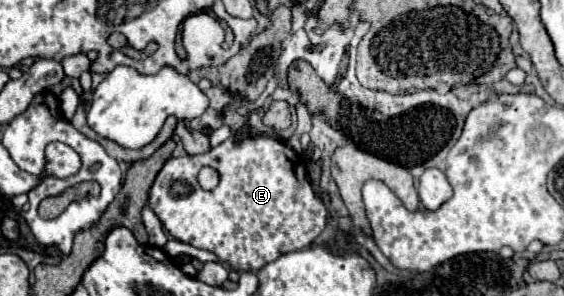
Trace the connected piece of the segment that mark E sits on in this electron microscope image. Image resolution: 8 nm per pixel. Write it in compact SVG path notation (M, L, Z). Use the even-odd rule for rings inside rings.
M255 135L243 141L227 139L205 155L171 157L163 165L151 187L149 205L161 219L163 227L175 239L215 253L221 263L229 265L235 271L259 271L265 263L277 259L277 255L283 255L285 251L309 247L327 223L327 209L311 189L303 157L289 149L285 143L279 143L279 139L269 135ZM205 165L217 169L221 175L219 185L211 191L205 191L197 183L197 173Z

